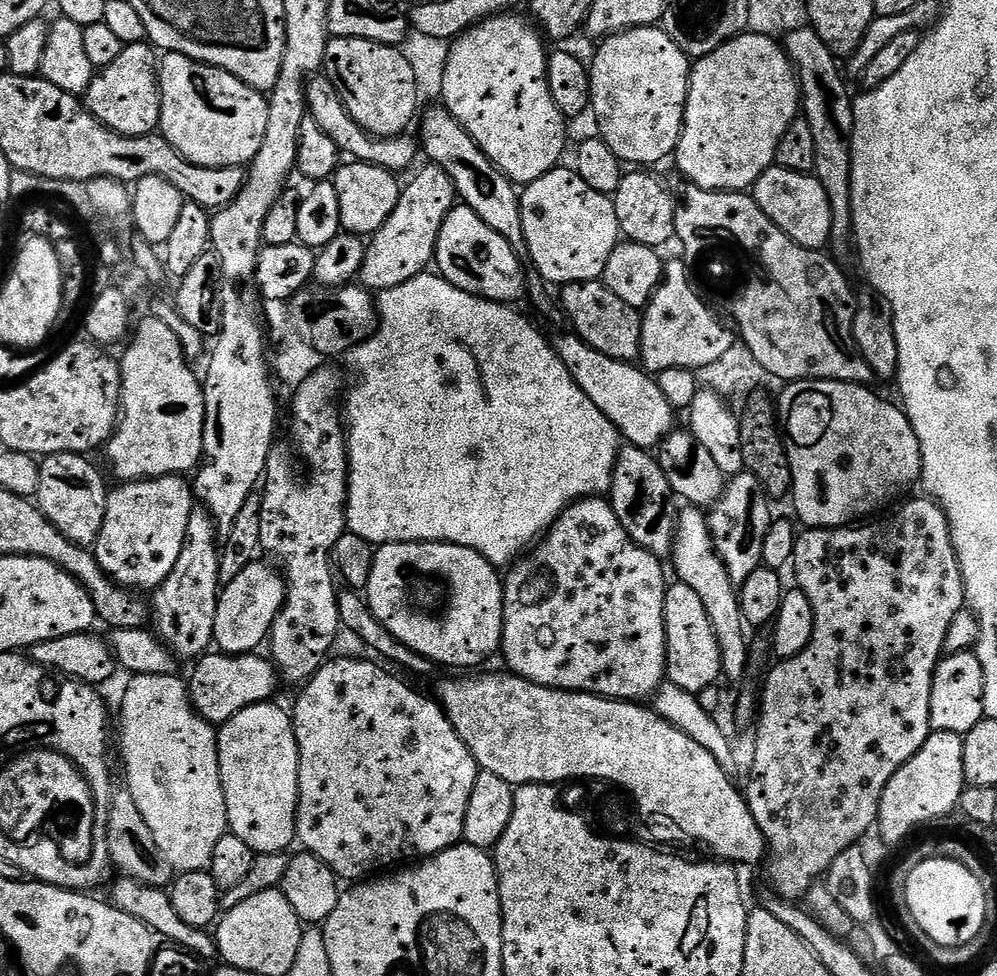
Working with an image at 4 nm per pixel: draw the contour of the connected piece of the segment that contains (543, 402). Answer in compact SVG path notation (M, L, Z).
M421 274L410 278L410 282L402 282L402 286L387 288L384 292L379 293L376 333L369 340L362 342L358 346L354 346L346 353L346 361L348 360L349 366L356 371L356 388L349 387L346 392L346 439L348 441L348 462L350 465L348 473L347 531L366 538L374 546L382 544L414 544L417 542L457 544L458 546L466 546L478 554L482 554L482 558L486 558L492 564L497 566L505 564L505 566L508 566L521 559L547 533L554 521L570 505L575 504L578 500L600 498L605 494L611 493L614 466L622 447L622 437L619 430L614 426L614 422L610 422L610 418L606 418L606 414L602 414L602 410L598 410L598 406L594 406L594 402L590 402L590 398L586 398L582 386L578 386L578 382L574 382L570 370L566 370L562 358L557 354L550 340L547 340L522 313L515 312L516 310L515 307L507 304L498 304L495 300L483 300L480 296L471 296L469 292L458 290L458 286L454 286L439 274Z

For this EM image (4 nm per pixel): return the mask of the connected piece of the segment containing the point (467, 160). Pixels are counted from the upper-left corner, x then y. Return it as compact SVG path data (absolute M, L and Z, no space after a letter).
M437 106L433 112L428 112L419 121L420 136L418 144L428 155L427 159L437 164L446 174L450 174L450 182L454 182L457 197L462 201L463 207L474 210L490 230L498 230L506 242L516 251L516 255L527 257L528 247L524 241L522 230L522 210L520 209L520 192L517 185L505 176L504 171L495 164L470 138L465 128L453 118L443 107Z

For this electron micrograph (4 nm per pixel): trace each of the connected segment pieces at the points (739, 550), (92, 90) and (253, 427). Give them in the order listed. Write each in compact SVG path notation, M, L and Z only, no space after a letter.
M743 471L739 472L737 476L731 477L725 483L722 498L717 504L712 505L707 513L712 544L716 548L716 553L722 558L732 583L737 586L744 584L746 578L750 578L750 574L754 574L754 570L758 570L762 566L762 542L766 542L766 530L770 530L774 519L770 505L772 504L769 496L764 491L758 478L748 471Z
M151 43L142 44L126 44L122 50L122 54L118 54L118 58L114 58L114 62L110 62L110 66L99 69L93 76L86 93L86 107L92 113L95 120L99 120L101 124L107 126L111 132L116 132L120 136L150 136L153 135L160 127L160 77L158 75L158 52Z
M229 299L224 306L224 317L222 318L222 326L220 332L211 341L210 351L206 356L206 365L208 364L208 373L203 373L202 387L204 389L204 454L203 459L206 463L195 473L194 476L194 496L203 507L216 520L217 529L221 533L227 534L232 531L234 522L238 518L238 514L242 511L242 506L246 506L246 498L250 498L257 491L258 485L261 483L262 477L265 475L268 467L268 455L271 454L276 436L276 392L272 389L274 383L273 373L270 371L270 356L264 353L264 338L266 339L266 328L262 323L261 317L256 317L256 312L244 300Z

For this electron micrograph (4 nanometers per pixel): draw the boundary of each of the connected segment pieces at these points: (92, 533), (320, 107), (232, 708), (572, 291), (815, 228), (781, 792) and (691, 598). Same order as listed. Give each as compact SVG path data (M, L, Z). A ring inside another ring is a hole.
M59 452L43 457L34 503L61 534L70 538L70 542L92 546L106 522L110 488L104 485L103 474L88 460L91 459L79 452Z
M317 74L308 81L306 85L308 93L308 116L314 122L318 122L318 126L322 126L322 130L334 141L334 146L338 146L341 153L348 152L353 161L361 164L377 164L380 168L386 168L393 174L401 174L416 160L416 152L418 156L418 144L415 139L411 140L411 135L402 136L371 136L362 126L358 126L358 122L354 122L354 118L348 116L346 106L342 102L342 98L338 94L338 90L334 90L334 86L328 81L327 76Z
M205 654L195 661L196 669L190 679L190 695L196 713L213 726L219 726L234 714L246 710L255 704L262 704L273 699L278 685L278 673L271 659L260 657L260 654L230 656L227 654Z
M600 280L563 285L559 303L563 315L572 323L571 331L584 339L594 350L615 360L639 361L641 313L631 308L618 294L610 291Z
M775 166L767 168L756 179L754 195L766 218L770 218L770 222L774 222L774 226L778 226L798 246L827 249L832 240L830 198L826 198L826 190L822 190L822 182L818 182L815 174Z
M923 498L924 500L908 500L905 499L899 505L900 509L893 514L889 520L880 520L877 524L865 523L863 526L845 526L842 528L813 528L811 530L804 530L799 533L796 541L796 549L792 555L792 563L790 565L791 571L796 571L795 583L798 585L800 591L806 594L806 598L810 598L810 606L814 606L814 634L810 638L810 642L806 646L806 650L802 650L794 658L789 660L781 660L773 663L772 673L768 676L768 681L764 684L764 700L759 701L758 704L758 723L756 728L756 761L752 764L752 781L746 787L746 799L748 802L748 809L750 814L754 814L754 822L758 822L758 830L762 830L764 835L764 843L766 845L766 865L768 864L768 880L771 891L775 892L777 896L783 896L785 900L796 902L804 896L812 888L812 883L816 879L823 877L827 873L828 867L834 862L834 858L838 858L838 854L842 854L842 850L851 848L861 843L860 839L867 834L868 831L873 831L874 825L877 823L880 814L880 799L886 790L886 782L890 782L890 778L894 778L894 774L906 762L910 762L910 758L914 758L914 754L918 754L918 750L922 750L922 746L926 742L926 738L932 732L930 726L930 690L934 682L934 670L937 664L942 659L944 652L944 643L946 642L946 630L950 630L950 622L954 622L954 614L958 614L965 607L964 602L964 583L962 582L962 574L958 566L958 558L956 551L952 545L950 538L950 526L946 514L936 505L936 501L931 498Z
M679 582L669 583L664 603L664 625L668 643L667 683L693 694L717 683L722 676L718 638L710 626L710 618L706 618L706 606L702 606L698 594L694 594L690 586Z

